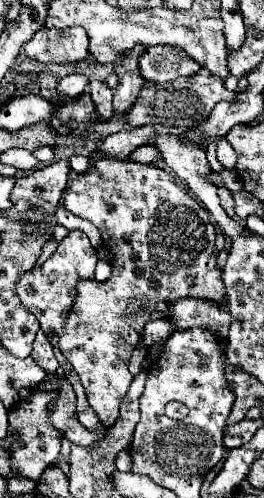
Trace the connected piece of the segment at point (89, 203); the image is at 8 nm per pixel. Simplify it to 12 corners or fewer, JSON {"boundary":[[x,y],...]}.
{"boundary":[[99,158],[63,192],[115,254],[59,350],[111,428],[145,324],[223,304],[209,212],[157,166]]}

